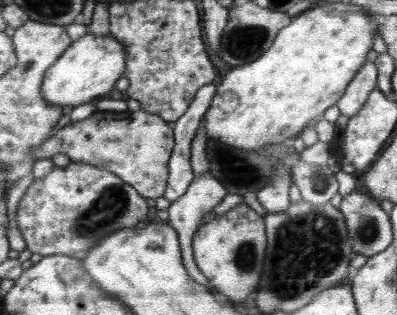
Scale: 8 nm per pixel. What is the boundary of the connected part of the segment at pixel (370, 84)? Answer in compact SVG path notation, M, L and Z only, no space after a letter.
M369 63L360 70L348 85L344 96L337 100L339 111L347 118L355 117L357 111L364 107L368 97L376 89L378 70L375 63Z

